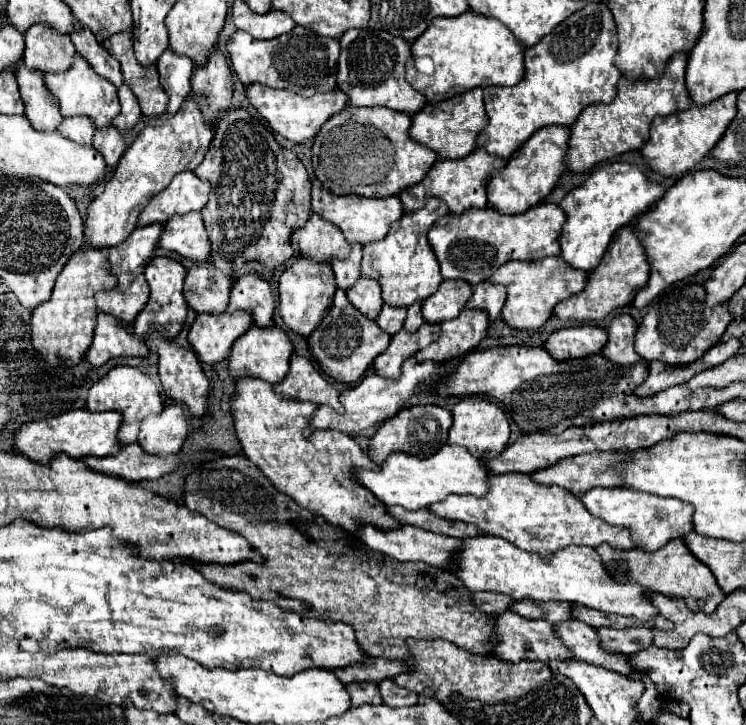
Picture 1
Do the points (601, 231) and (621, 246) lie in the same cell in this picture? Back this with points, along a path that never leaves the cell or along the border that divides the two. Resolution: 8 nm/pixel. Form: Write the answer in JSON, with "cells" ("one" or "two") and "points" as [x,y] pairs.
{"cells":"two","points":[[588,273],[599,265],[617,230],[633,224]]}

